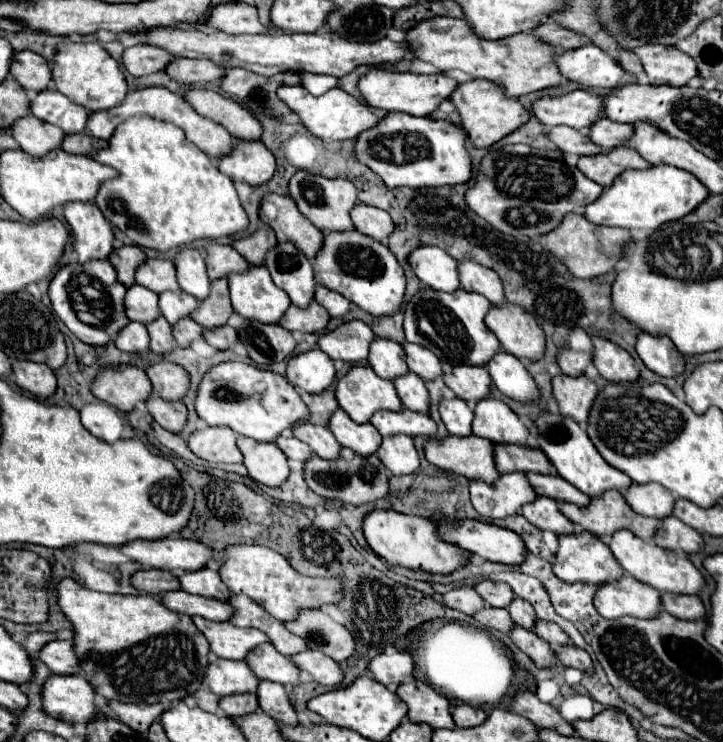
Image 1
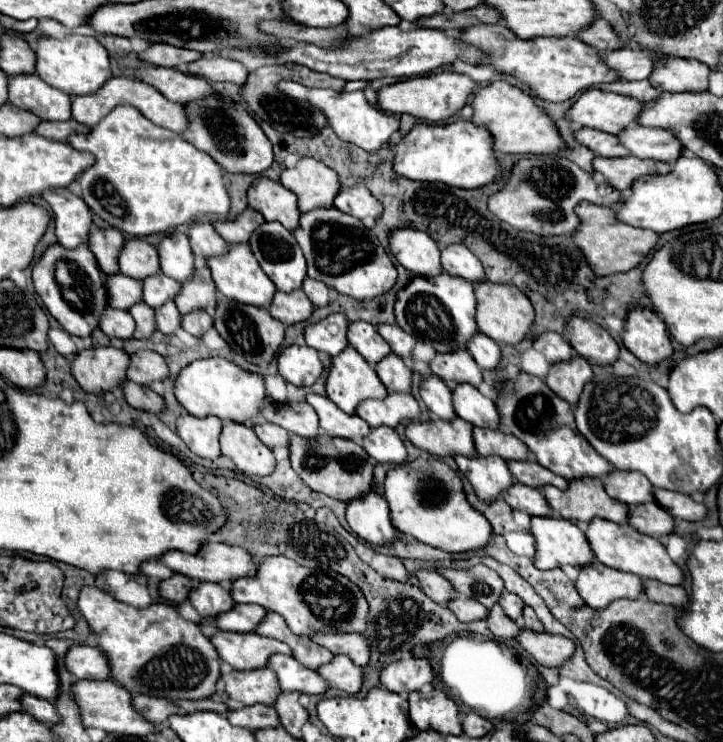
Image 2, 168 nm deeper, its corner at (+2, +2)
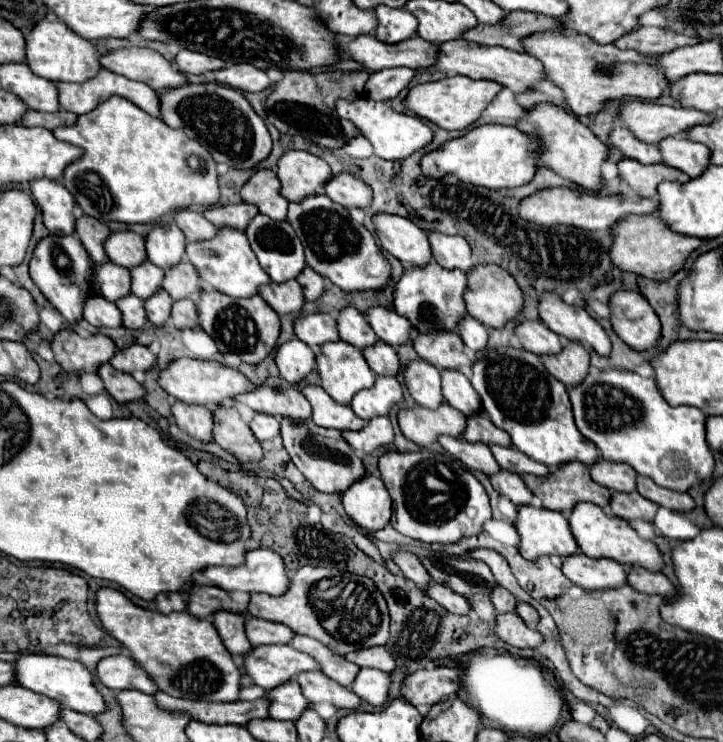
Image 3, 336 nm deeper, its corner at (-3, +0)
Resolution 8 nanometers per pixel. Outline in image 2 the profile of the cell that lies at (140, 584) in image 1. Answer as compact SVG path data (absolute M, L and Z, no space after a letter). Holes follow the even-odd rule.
M175 574L173 578L161 582L161 596L173 604L183 604L195 586L197 586L195 580L187 578L183 574Z

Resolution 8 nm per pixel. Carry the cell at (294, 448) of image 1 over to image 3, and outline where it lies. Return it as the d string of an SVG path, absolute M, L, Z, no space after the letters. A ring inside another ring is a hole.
M256 414L254 420L250 422L250 428L254 432L254 436L262 443L275 438L281 438L280 435L280 422L274 416L268 414Z

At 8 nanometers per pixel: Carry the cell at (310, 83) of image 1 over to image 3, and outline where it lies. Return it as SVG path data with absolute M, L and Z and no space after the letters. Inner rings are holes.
M388 68L370 74L366 84L366 94L372 100L390 100L400 94L402 88L408 86L416 72L410 68Z

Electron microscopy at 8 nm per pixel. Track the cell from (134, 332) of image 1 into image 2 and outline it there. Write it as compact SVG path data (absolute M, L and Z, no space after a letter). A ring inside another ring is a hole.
M107 306L103 310L103 314L99 316L99 328L107 336L115 336L115 338L129 340L129 338L133 338L135 324L131 322L131 314L127 314L125 310L117 310L117 308Z

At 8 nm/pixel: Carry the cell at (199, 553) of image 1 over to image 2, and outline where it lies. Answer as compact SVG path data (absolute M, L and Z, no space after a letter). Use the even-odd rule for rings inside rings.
M203 544L203 548L199 550L199 554L183 554L183 552L167 552L163 554L163 558L159 558L161 564L169 566L171 570L185 574L197 582L223 582L223 580L237 580L237 578L245 578L245 576L255 576L257 574L257 562L255 556L249 554L247 550L243 550L241 546L229 546L229 544Z

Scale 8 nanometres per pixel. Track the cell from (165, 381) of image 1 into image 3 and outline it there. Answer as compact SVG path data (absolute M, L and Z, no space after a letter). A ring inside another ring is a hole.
M134 344L134 346L124 348L122 352L116 352L110 364L120 372L132 372L132 370L148 372L156 364L156 354L152 354L146 346Z

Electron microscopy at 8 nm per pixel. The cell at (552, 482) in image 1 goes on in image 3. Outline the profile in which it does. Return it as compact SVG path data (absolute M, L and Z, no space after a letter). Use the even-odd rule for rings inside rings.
M490 446L492 454L496 456L496 462L502 470L514 472L514 474L534 474L534 476L550 476L550 468L534 462L526 454L522 454L516 448L502 448L502 446Z

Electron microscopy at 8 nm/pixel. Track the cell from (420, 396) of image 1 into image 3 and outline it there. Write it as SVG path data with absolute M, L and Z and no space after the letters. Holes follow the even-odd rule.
M378 342L372 348L366 348L364 358L378 376L396 376L402 368L396 350L384 342Z

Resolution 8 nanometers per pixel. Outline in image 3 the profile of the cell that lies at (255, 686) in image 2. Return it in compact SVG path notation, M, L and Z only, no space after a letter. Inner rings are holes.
M288 680L288 684L280 684L280 688L266 690L264 698L270 702L270 716L276 720L298 720L298 716L308 708L308 700L302 696L302 690L296 680Z

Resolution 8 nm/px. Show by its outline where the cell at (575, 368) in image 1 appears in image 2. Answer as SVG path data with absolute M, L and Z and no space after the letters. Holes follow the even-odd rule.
M543 332L543 334L535 336L533 338L533 348L543 352L549 364L569 360L573 356L573 352L575 352L575 350L571 350L569 342L565 342L561 338L561 334L557 334L557 332Z

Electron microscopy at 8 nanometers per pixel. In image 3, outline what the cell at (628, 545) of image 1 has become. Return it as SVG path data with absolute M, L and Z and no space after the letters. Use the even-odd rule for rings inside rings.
M580 502L574 506L570 514L570 528L572 534L580 546L580 550L590 556L590 558L612 558L622 566L640 566L652 572L662 572L664 568L664 558L662 552L658 550L656 542L642 538L626 520L622 518L610 518L602 512L600 506Z

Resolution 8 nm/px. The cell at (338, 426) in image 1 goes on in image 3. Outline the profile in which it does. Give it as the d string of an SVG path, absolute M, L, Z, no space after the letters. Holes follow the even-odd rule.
M306 386L302 394L312 404L312 420L322 428L336 428L336 430L360 430L364 428L364 420L358 418L350 406L342 406L334 402L324 388L320 386Z

